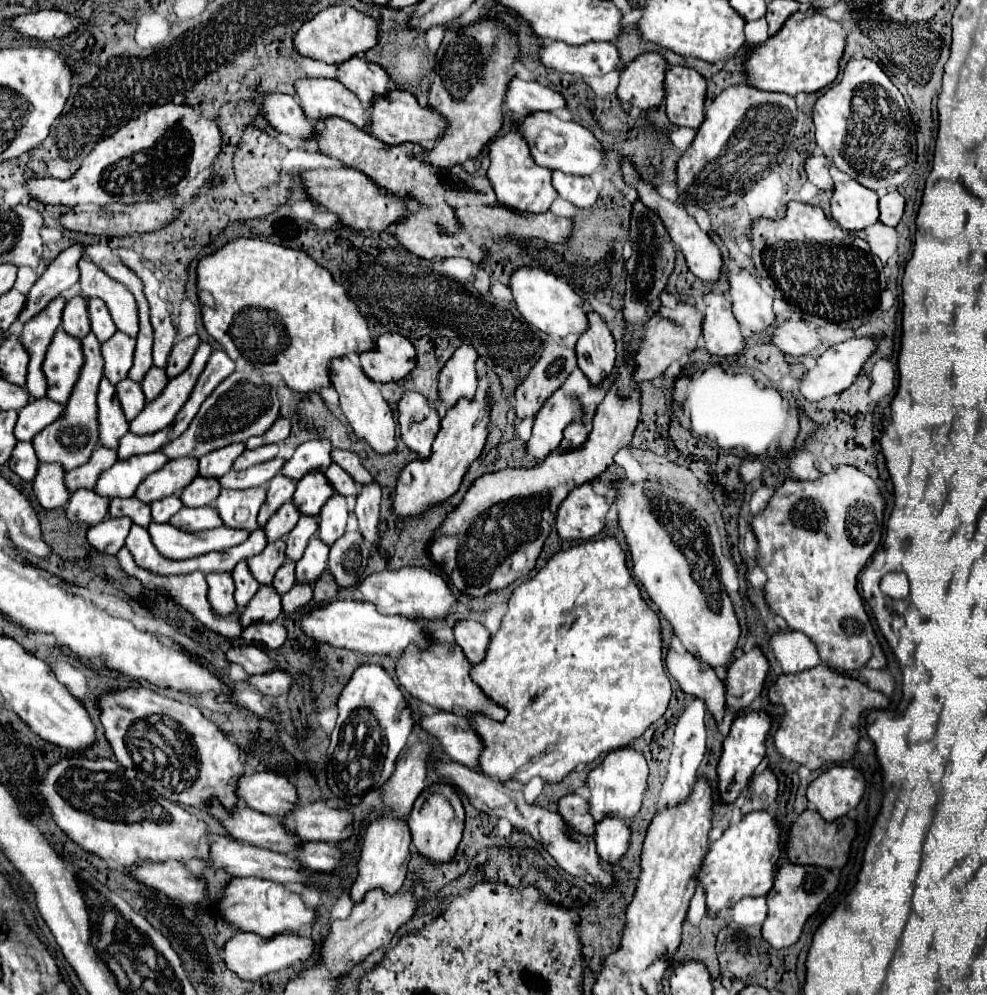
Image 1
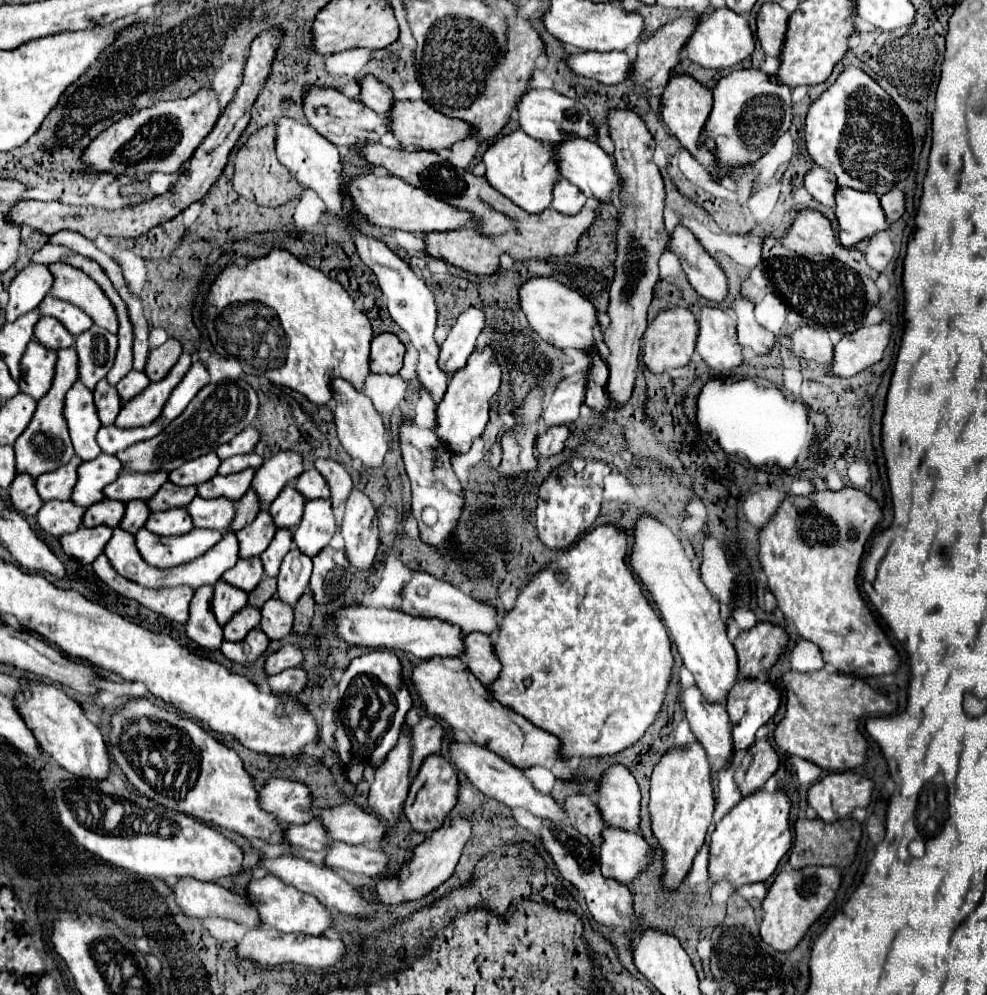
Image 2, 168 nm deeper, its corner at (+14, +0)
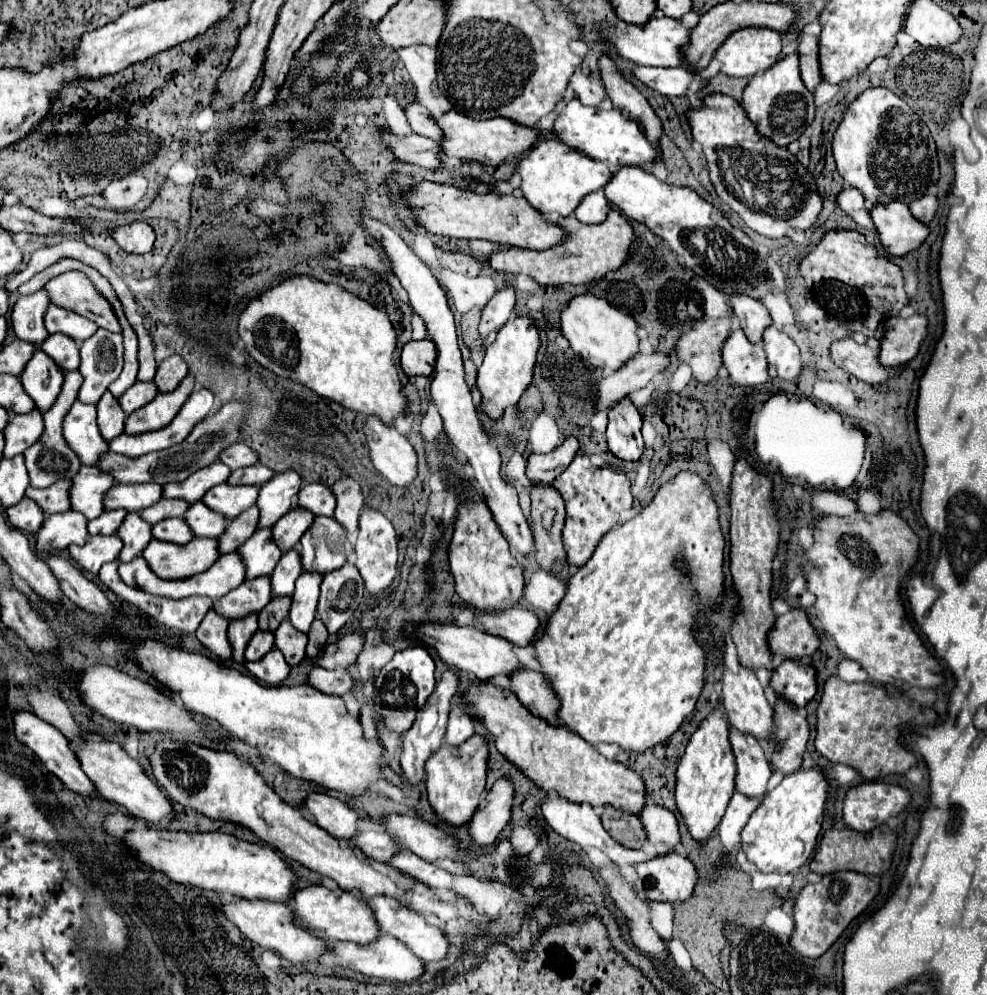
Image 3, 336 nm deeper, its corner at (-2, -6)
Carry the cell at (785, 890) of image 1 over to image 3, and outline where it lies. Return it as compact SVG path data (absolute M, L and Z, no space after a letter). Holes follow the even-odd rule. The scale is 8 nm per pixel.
M838 871L824 875L818 883L804 885L794 897L794 933L790 945L802 957L816 959L826 953L826 949L840 937L848 923L858 917L876 897L880 885L868 875L856 871Z

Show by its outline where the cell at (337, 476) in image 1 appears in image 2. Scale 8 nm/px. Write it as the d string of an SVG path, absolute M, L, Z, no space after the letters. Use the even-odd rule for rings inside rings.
M312 467L312 469L306 469L298 479L296 479L296 491L302 493L302 497L306 501L312 501L312 499L330 499L330 491L328 491L328 485L324 481L324 477Z

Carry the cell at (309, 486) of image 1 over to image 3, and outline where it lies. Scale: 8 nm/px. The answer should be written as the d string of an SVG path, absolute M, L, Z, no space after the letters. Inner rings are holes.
M292 507L292 509L272 527L272 535L274 535L274 539L276 539L276 545L278 545L282 551L294 549L294 547L300 543L304 531L312 525L312 521L314 521L314 515L312 515L310 511L300 509L300 507L298 507L298 509Z

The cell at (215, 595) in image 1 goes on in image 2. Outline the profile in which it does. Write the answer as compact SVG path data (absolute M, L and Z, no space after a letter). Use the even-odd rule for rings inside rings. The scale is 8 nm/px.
M208 585L196 589L190 601L190 617L186 621L186 635L200 647L216 651L220 649L224 637L222 637L222 627L218 625L212 613L212 591L214 589Z

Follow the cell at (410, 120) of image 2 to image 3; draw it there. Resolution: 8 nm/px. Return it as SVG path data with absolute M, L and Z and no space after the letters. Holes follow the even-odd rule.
M448 111L442 117L438 117L436 125L442 129L442 143L440 145L446 155L452 155L458 159L474 159L482 165L498 165L504 159L520 157L540 137L540 133L526 129L526 127L520 127L504 117L476 121L476 119L462 115L462 113L456 113L456 111Z

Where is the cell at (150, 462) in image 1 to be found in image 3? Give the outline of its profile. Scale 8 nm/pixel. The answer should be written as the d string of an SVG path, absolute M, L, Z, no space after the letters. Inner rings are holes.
M82 465L76 479L72 479L72 509L96 519L104 511L104 497L112 489L114 477L100 467Z

